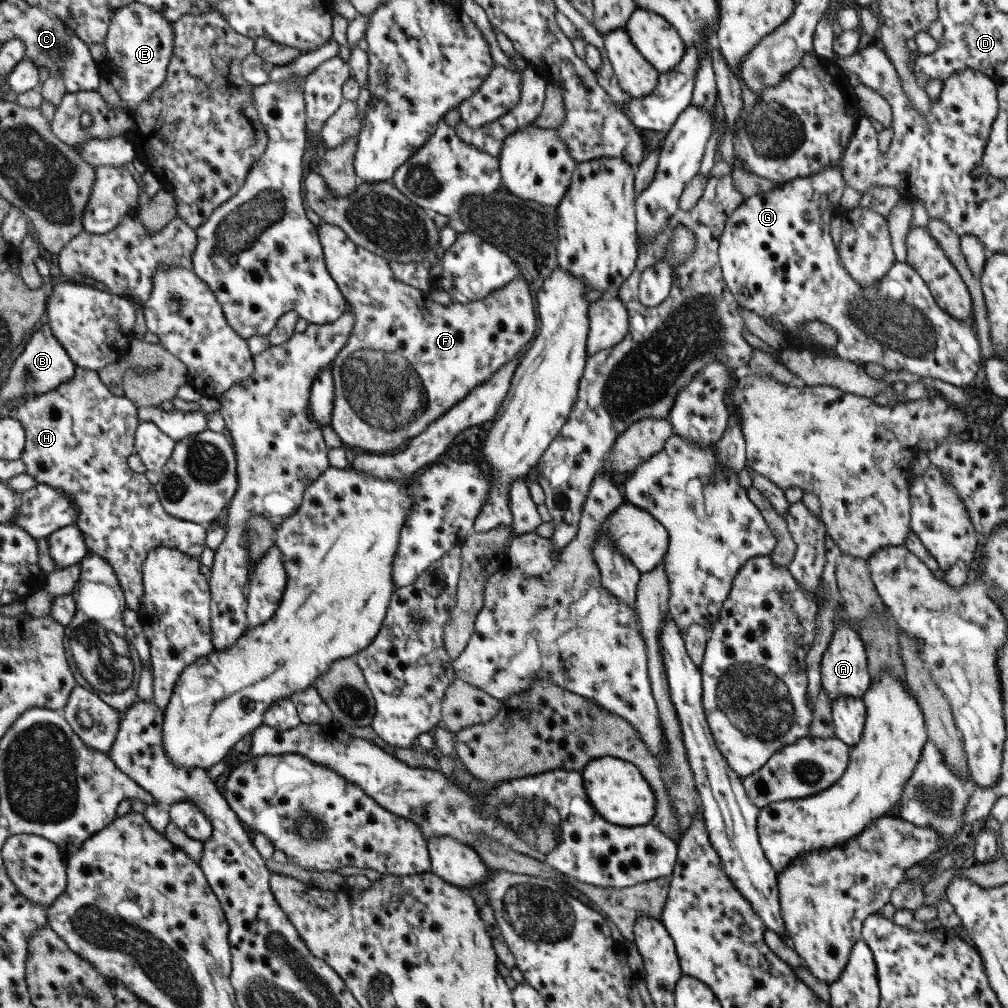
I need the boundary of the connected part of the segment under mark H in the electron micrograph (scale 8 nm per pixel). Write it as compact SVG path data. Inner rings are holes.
M77 368L77 372L75 372L74 377L70 381L57 385L54 389L48 390L47 392L26 398L26 401L21 402L16 410L18 412L17 419L25 431L25 448L22 450L20 457L20 461L25 465L24 473L32 476L38 484L55 488L55 491L67 495L67 497L77 505L77 509L79 509L77 517L79 518L75 520L74 524L75 527L77 527L76 529L81 533L81 538L83 538L83 543L85 543L85 549L87 549L87 555L95 555L95 557L105 559L105 563L111 566L115 578L121 587L124 596L124 606L135 611L142 603L143 585L141 569L147 553L157 547L167 547L169 549L178 549L183 552L183 555L187 555L187 557L199 559L199 555L201 555L203 549L205 549L205 530L202 526L194 524L193 522L177 520L177 518L171 518L169 514L166 514L158 502L154 485L147 481L145 475L137 474L134 470L131 470L128 465L128 456L134 452L134 432L136 426L140 423L137 409L127 397L111 394L107 390L107 387L99 380L96 371Z

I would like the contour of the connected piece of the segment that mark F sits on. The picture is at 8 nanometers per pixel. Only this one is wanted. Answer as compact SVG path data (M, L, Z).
M321 221L317 227L317 232L318 241L323 251L324 263L331 275L331 280L335 282L335 286L337 286L344 296L346 311L351 311L354 314L354 328L352 328L352 333L347 339L345 346L336 354L336 357L333 358L329 366L332 374L332 383L334 384L330 426L343 444L361 448L361 450L365 450L367 453L386 453L387 450L402 447L408 439L417 436L423 429L427 428L428 424L431 424L446 410L449 410L454 404L461 401L464 396L467 396L471 388L475 385L480 385L484 380L490 379L497 368L514 359L520 348L525 346L529 340L532 340L536 334L533 300L531 300L527 282L525 282L523 277L517 277L517 280L507 282L503 288L492 290L483 298L472 300L468 304L452 302L452 305L449 306L439 305L439 302L431 300L431 289L428 292L421 292L395 279L390 266L383 258L374 255L371 251L365 250L360 246L355 246L337 226Z

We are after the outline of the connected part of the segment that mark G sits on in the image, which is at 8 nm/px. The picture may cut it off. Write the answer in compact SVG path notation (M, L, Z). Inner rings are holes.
M827 165L815 174L792 178L767 190L767 192L745 197L739 203L739 206L736 206L735 210L731 211L718 238L718 263L720 264L720 271L722 272L723 282L726 288L730 290L730 293L735 297L735 300L741 307L755 312L759 317L763 317L764 320L767 317L772 317L775 322L781 324L782 329L785 329L789 334L793 334L794 338L797 338L799 341L803 339L806 342L805 346L808 348L818 350L819 352L832 349L841 360L858 360L861 364L874 362L880 364L887 370L901 369L905 370L905 372L916 374L921 378L935 378L935 380L941 380L941 382L946 382L953 386L969 385L973 378L975 378L977 368L979 368L979 342L975 335L974 315L973 321L971 319L960 321L959 319L947 316L943 311L933 307L929 292L925 289L922 278L919 278L915 270L905 262L895 261L877 283L871 283L867 287L861 287L859 283L853 281L853 278L851 278L842 267L838 259L836 248L833 245L833 240L829 237L829 218L831 218L833 208L837 206L845 186L846 182L843 180L841 166ZM805 321L819 321L828 324L830 328L834 330L834 333L837 333L837 344L835 344L835 346L820 346L820 344L816 344L816 342L810 342L810 338L802 332L802 324Z

